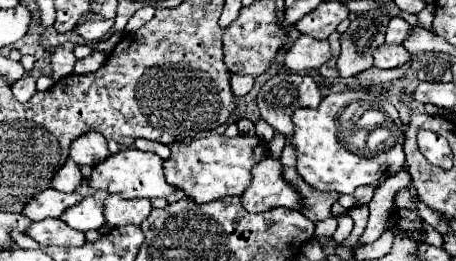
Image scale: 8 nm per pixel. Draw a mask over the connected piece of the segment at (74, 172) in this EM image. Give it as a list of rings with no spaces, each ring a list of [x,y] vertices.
[[[67,159],[65,165],[53,177],[53,189],[65,191],[65,193],[75,191],[81,183],[83,183],[83,175],[81,175],[79,169],[75,169],[75,161],[73,159]]]

